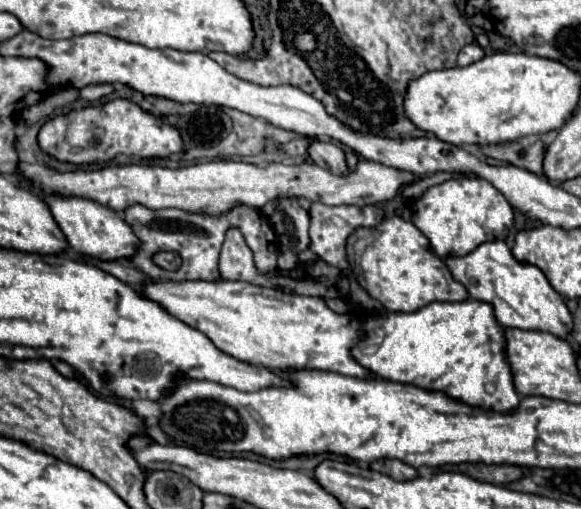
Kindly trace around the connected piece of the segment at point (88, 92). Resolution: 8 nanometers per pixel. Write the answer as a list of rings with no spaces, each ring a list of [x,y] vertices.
[[[88,85],[78,91],[78,97],[84,101],[96,101],[108,93],[112,93],[112,85]]]

